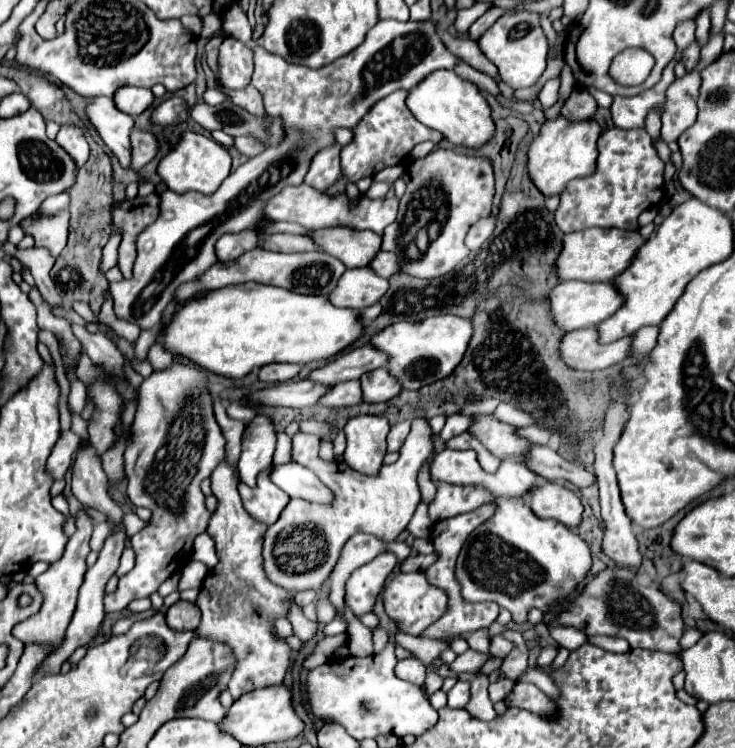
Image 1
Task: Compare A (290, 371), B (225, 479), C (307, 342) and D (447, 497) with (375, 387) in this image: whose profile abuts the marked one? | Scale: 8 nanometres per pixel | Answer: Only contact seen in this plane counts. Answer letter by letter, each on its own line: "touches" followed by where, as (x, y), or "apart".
A: apart
B: apart
C: apart
D: apart

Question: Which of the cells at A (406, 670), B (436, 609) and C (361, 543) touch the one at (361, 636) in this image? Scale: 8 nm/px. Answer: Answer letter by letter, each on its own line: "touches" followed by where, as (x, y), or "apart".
A: apart
B: apart
C: touches (343, 612)

